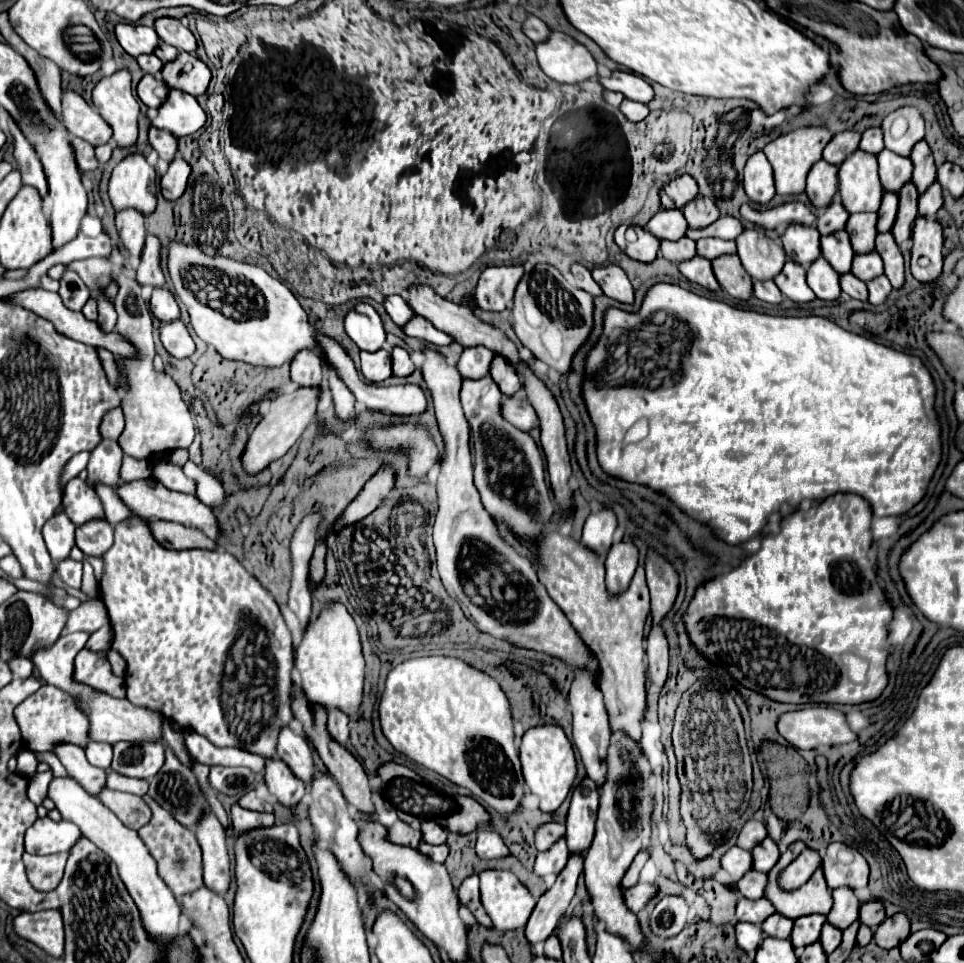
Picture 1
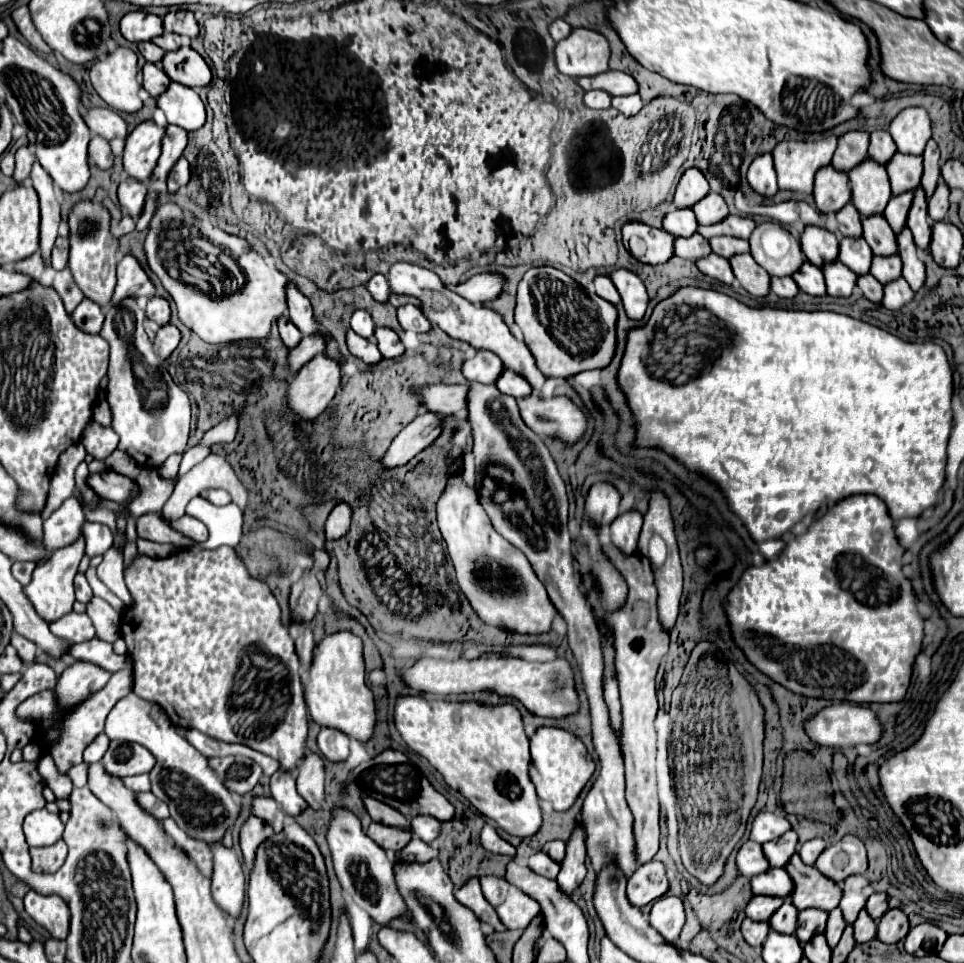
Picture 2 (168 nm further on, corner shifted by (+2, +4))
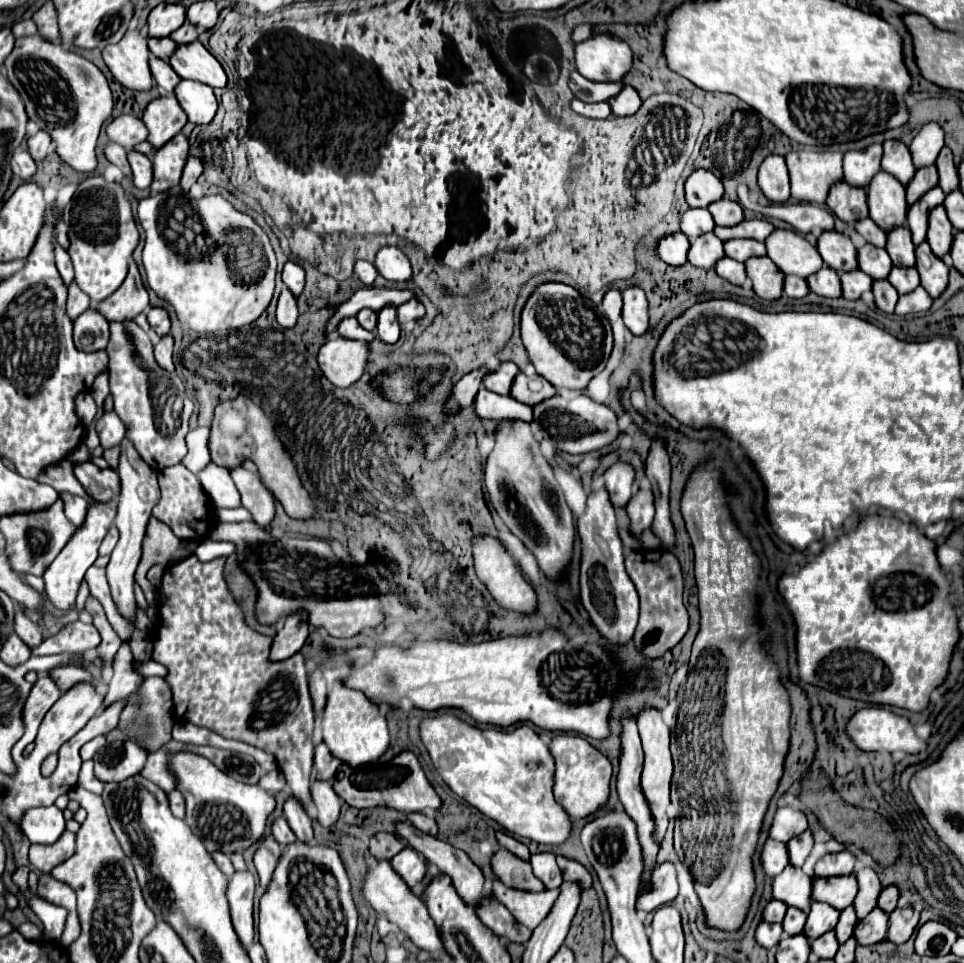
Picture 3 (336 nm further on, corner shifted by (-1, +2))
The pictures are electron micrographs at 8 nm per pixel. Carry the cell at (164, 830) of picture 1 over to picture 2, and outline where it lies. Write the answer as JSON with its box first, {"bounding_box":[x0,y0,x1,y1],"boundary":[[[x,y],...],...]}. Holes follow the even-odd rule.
{"bounding_box":[159,818,213,878],"boundary":[[[165,818],[159,822],[163,832],[173,840],[173,844],[177,844],[195,864],[197,864],[197,870],[209,878],[211,872],[213,872],[213,862],[211,862],[211,850],[205,842],[201,840],[193,840],[191,836],[187,836],[171,818]]]}

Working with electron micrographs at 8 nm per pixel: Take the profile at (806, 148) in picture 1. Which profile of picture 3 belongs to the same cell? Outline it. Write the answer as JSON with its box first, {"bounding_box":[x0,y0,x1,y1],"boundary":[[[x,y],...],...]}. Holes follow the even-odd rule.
{"bounding_box":[786,150,844,204],"boundary":[[[826,150],[823,152],[788,152],[786,164],[790,170],[792,198],[800,202],[824,204],[830,188],[844,180],[843,153]]]}

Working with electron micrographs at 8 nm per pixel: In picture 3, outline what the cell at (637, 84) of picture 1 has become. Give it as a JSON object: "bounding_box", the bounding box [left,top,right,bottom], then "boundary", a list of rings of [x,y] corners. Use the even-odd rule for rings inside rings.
{"bounding_box":[570,70,622,102],"boundary":[[[576,70],[570,74],[570,90],[576,98],[584,102],[606,102],[620,92],[622,82],[594,82],[578,74]]]}

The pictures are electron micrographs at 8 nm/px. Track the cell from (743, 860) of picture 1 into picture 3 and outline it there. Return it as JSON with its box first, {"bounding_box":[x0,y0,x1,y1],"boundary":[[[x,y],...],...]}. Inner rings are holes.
{"bounding_box":[762,840,790,878],"boundary":[[[768,840],[762,852],[762,864],[764,870],[770,878],[774,878],[776,874],[780,874],[790,862],[788,862],[788,846],[784,842],[776,842],[776,840]]]}

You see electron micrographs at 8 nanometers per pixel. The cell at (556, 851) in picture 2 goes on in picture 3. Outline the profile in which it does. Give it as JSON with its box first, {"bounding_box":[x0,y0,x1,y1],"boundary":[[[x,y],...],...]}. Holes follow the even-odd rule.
{"bounding_box":[556,856,592,890],"boundary":[[[558,856],[556,860],[558,860],[558,866],[562,870],[564,882],[580,882],[582,890],[586,890],[586,888],[592,886],[592,876],[590,876],[590,872],[582,864],[578,864],[574,860],[568,860],[564,856]]]}

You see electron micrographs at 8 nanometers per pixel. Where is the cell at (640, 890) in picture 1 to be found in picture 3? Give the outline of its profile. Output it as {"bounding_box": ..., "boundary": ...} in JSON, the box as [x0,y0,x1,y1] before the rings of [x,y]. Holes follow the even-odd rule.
{"bounding_box":[636,862,678,912],"boundary":[[[670,862],[658,864],[652,874],[652,884],[648,892],[642,892],[638,896],[636,908],[644,912],[652,912],[668,902],[672,902],[678,896],[678,878],[676,878],[676,868]]]}

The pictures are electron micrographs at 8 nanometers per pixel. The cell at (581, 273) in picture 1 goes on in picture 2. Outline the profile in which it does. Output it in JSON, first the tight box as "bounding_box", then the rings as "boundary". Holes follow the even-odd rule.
{"bounding_box":[593,276,621,304],"boundary":[[[595,276],[593,286],[595,286],[595,292],[597,292],[601,298],[605,298],[605,300],[611,302],[611,304],[619,304],[621,298],[619,298],[613,282],[611,282],[607,276]]]}

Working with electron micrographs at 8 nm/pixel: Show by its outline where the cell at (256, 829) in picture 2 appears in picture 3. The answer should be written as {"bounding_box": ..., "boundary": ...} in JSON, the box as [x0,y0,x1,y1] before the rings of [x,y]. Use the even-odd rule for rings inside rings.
{"bounding_box":[254,838,280,890],"boundary":[[[262,838],[260,848],[254,854],[254,864],[260,876],[262,890],[268,888],[268,882],[272,880],[272,870],[276,870],[276,862],[280,862],[280,844],[274,838]]]}

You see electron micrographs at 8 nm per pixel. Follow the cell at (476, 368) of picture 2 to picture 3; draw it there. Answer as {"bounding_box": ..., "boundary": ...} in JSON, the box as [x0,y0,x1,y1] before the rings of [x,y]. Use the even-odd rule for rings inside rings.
{"bounding_box":[484,362,520,394],"boundary":[[[502,362],[494,372],[490,372],[484,378],[484,388],[492,390],[496,394],[510,394],[512,382],[518,372],[520,372],[520,368],[514,362]]]}

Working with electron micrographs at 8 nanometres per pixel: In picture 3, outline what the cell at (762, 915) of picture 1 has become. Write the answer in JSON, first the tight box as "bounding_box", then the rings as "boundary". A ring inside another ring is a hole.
{"bounding_box":[764,900,788,922],"boundary":[[[772,900],[766,908],[764,908],[764,922],[782,922],[784,914],[786,914],[788,906],[780,900]]]}

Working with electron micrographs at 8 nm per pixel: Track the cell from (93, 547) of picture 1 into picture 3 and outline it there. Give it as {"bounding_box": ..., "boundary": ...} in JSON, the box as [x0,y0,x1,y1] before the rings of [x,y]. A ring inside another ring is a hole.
{"bounding_box":[100,526,118,554],"boundary":[[[112,526],[110,528],[110,532],[106,534],[106,538],[104,538],[104,542],[102,542],[102,546],[100,546],[100,554],[112,554],[112,550],[114,550],[114,546],[116,546],[116,542],[118,542],[118,530],[116,530],[116,526]]]}

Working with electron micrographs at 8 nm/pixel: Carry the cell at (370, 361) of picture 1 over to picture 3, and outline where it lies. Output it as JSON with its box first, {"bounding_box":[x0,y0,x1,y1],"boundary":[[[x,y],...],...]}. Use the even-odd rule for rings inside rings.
{"bounding_box":[338,316,374,342],"boundary":[[[354,316],[340,320],[338,334],[344,336],[344,338],[354,338],[354,340],[362,340],[362,342],[372,342],[372,340],[374,340],[372,332],[364,330],[364,328],[358,324],[358,320],[356,320]]]}

